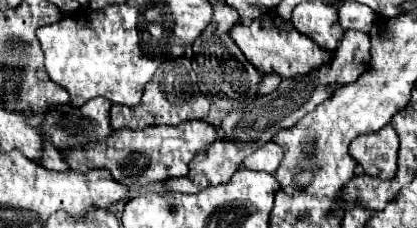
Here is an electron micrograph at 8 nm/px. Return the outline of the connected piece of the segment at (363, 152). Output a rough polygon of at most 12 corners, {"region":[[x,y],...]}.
{"region":[[391,125],[359,135],[349,153],[379,179],[397,173],[399,137]]}

